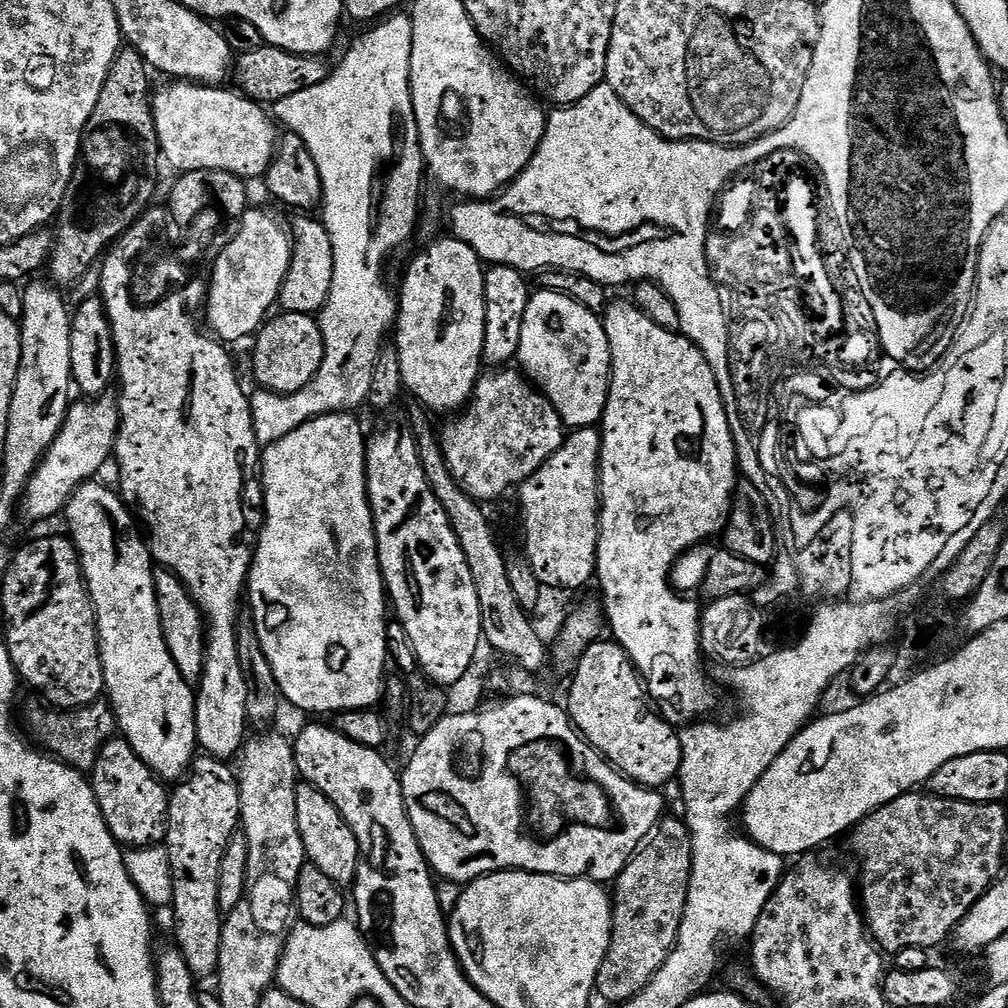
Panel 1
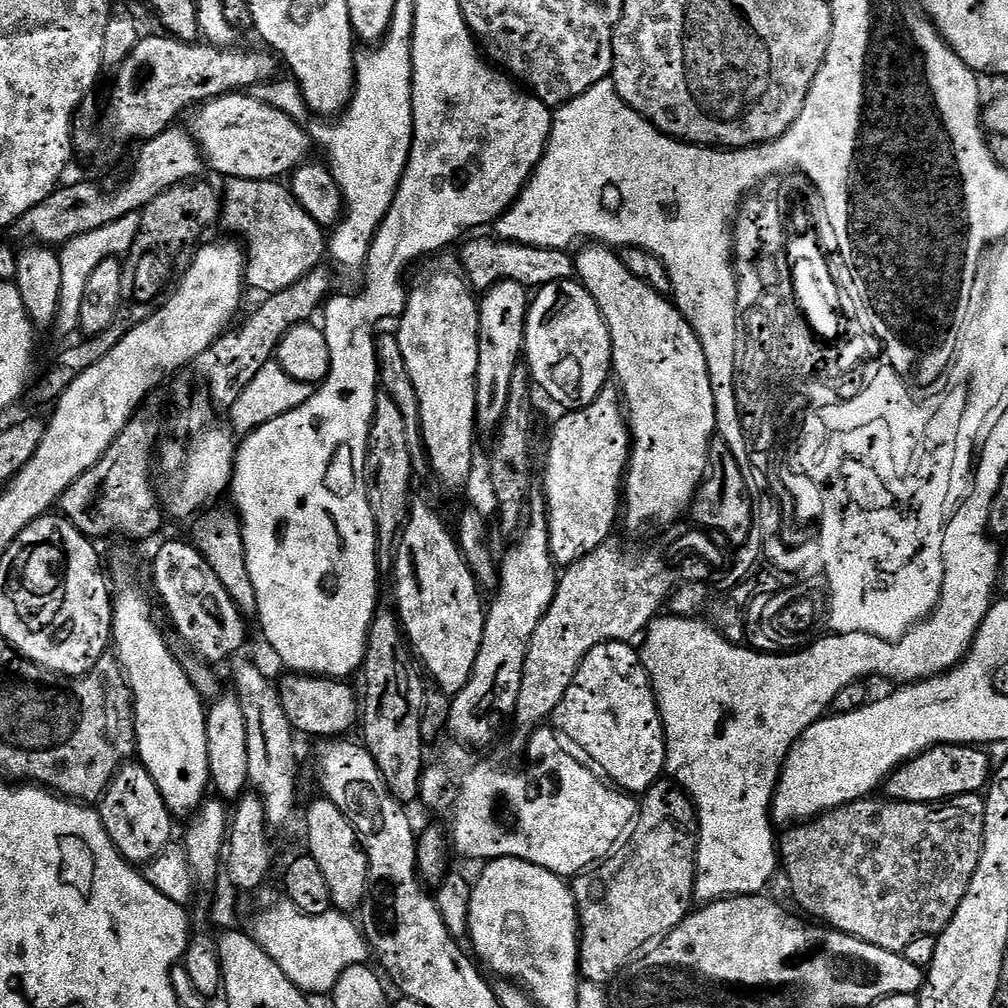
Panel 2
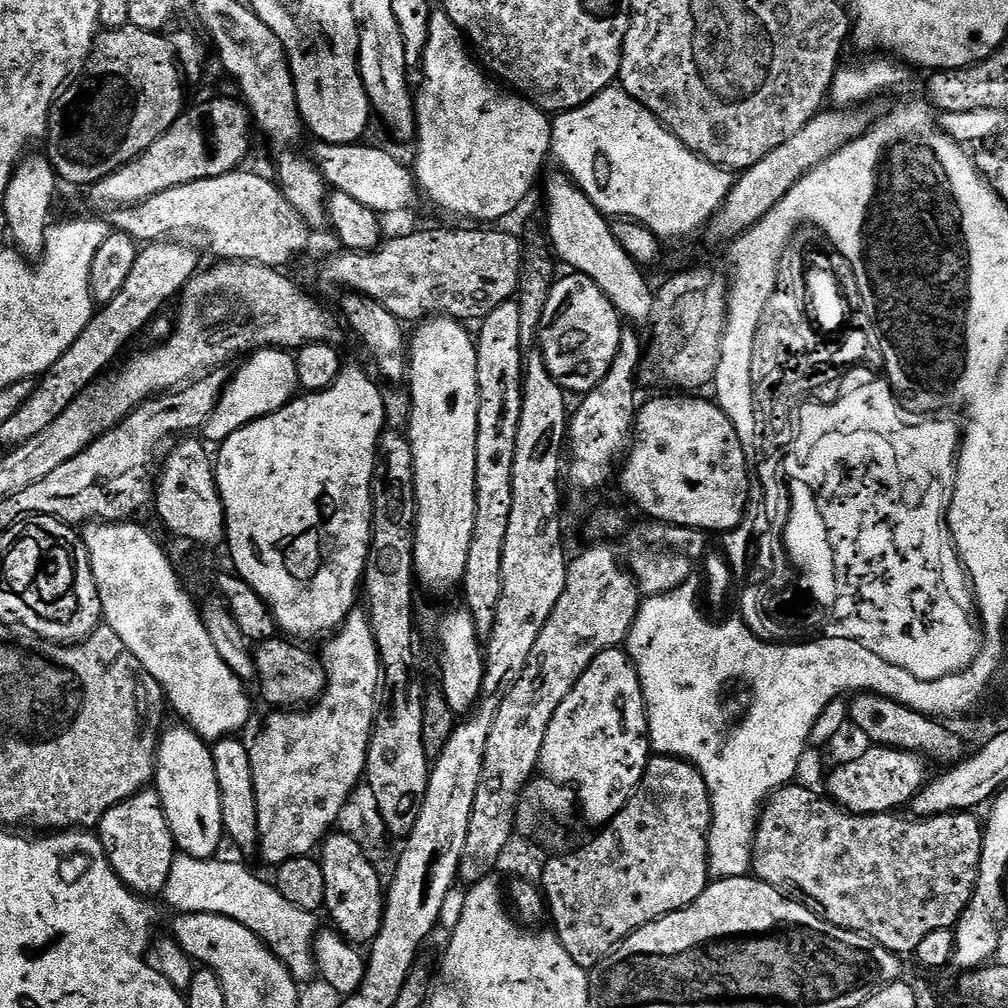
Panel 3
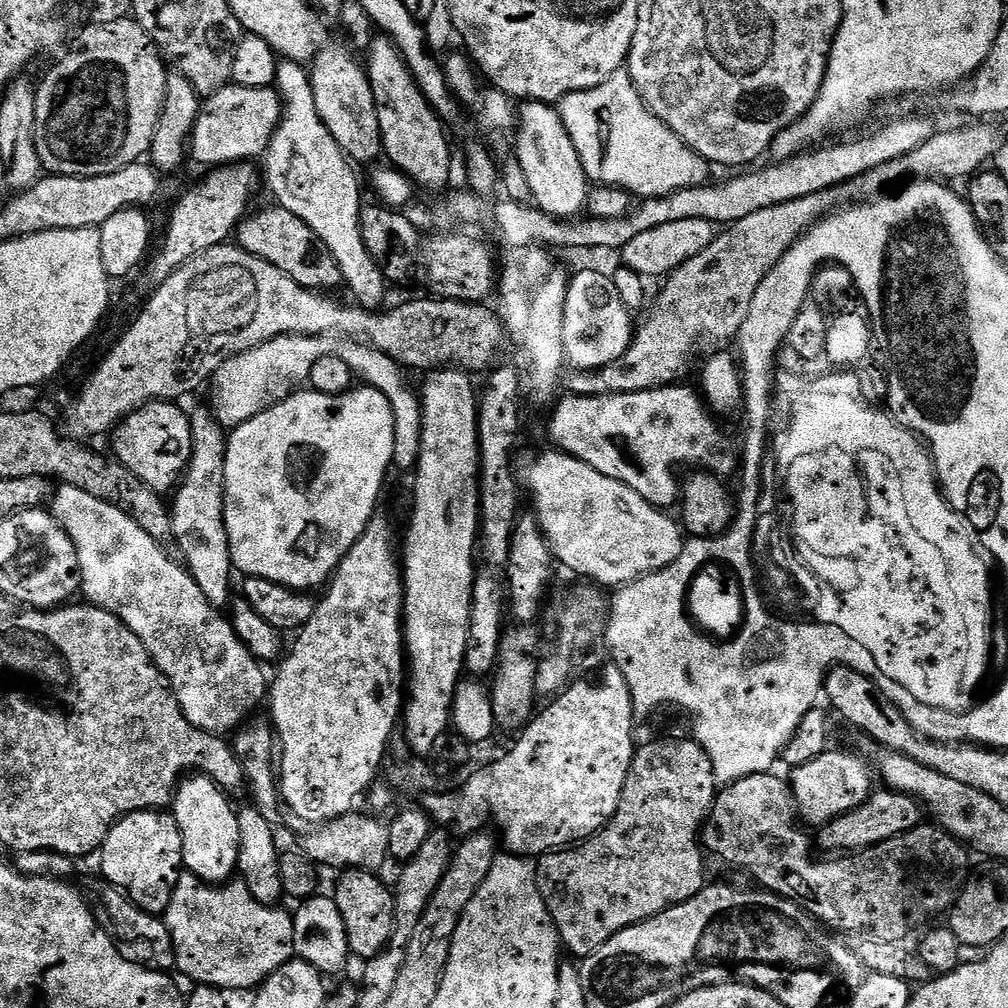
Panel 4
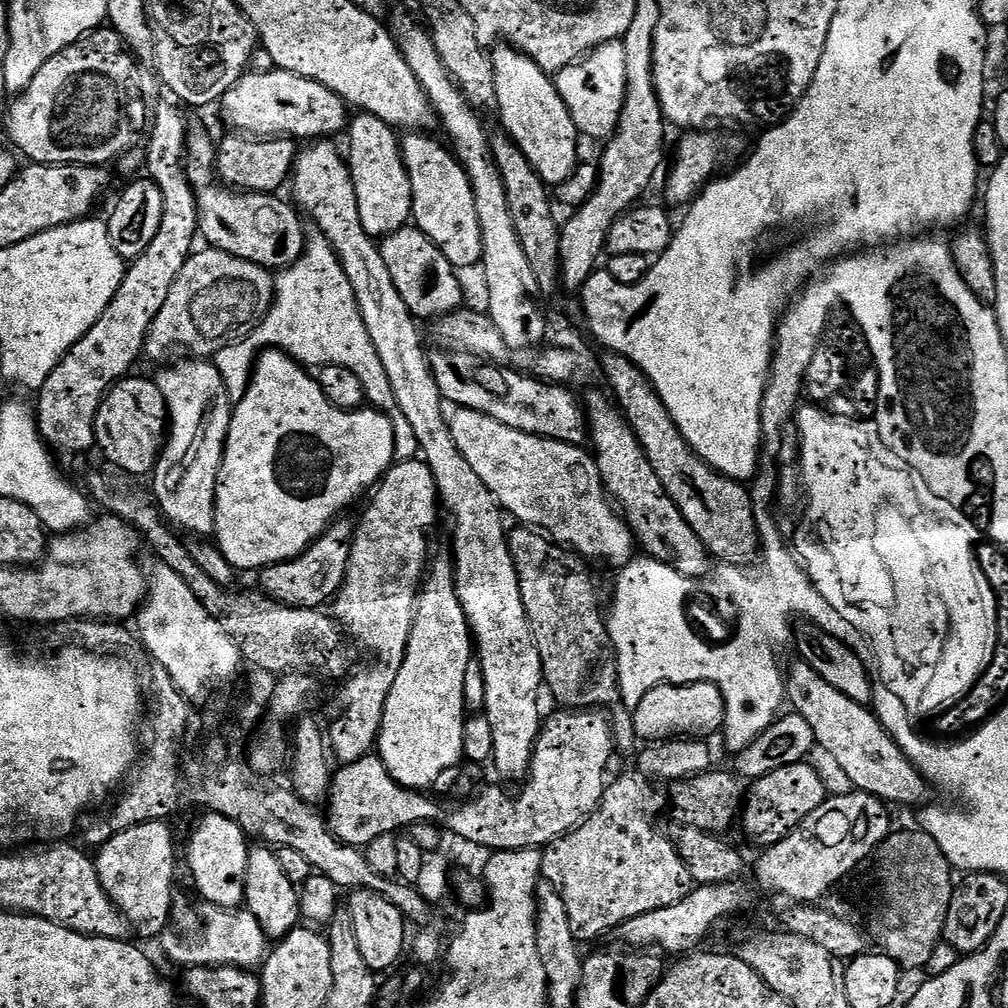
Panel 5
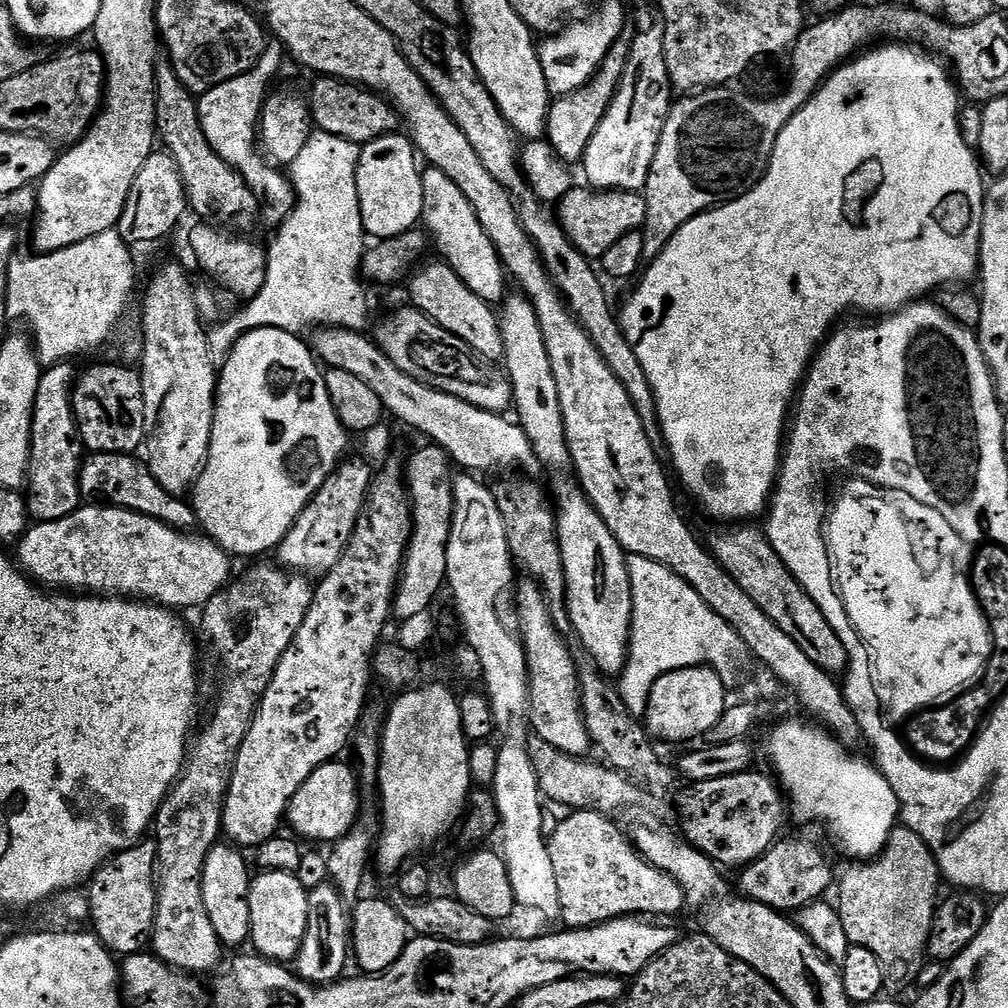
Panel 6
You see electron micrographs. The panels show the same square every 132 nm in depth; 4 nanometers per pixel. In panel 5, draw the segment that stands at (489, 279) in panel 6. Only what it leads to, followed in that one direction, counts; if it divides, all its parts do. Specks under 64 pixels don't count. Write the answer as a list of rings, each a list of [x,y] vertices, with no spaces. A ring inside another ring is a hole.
[[[414,132],[405,135],[400,142],[400,153],[406,170],[412,176],[412,220],[415,227],[422,229],[442,250],[442,254],[457,270],[468,268],[471,264],[479,265],[482,260],[482,230],[478,226],[478,210],[474,206],[474,190],[466,170],[455,155],[443,143],[435,140],[435,135]]]

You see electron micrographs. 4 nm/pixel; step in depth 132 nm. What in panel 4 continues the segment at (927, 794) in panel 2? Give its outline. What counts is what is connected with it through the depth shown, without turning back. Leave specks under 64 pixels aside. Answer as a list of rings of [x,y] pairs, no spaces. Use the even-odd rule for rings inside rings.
[[[835,750],[823,752],[814,758],[814,762],[806,762],[791,769],[790,789],[796,815],[805,825],[826,825],[867,802],[874,791],[872,780],[874,781],[873,769],[863,755],[851,756],[848,752]]]

